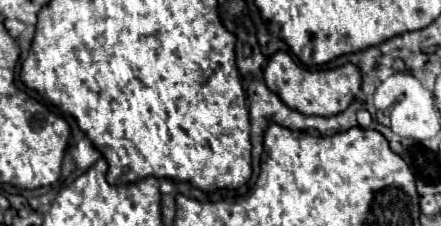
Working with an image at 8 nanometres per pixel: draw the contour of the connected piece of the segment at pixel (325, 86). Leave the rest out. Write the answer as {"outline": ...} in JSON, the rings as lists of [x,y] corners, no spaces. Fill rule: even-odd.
{"outline":[[[278,51],[268,59],[268,65],[264,69],[264,81],[270,91],[274,91],[290,109],[296,109],[304,115],[320,115],[320,117],[332,117],[342,113],[356,97],[362,75],[354,63],[346,63],[336,69],[306,69],[298,65],[286,51]]]}

